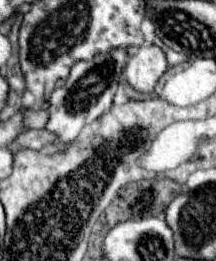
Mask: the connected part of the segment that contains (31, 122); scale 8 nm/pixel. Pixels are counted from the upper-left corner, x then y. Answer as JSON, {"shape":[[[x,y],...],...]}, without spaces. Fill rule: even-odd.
{"shape":[[[27,108],[27,110],[21,110],[21,114],[23,114],[23,126],[27,130],[39,130],[47,122],[47,112],[45,110],[31,110],[31,108]]]}

